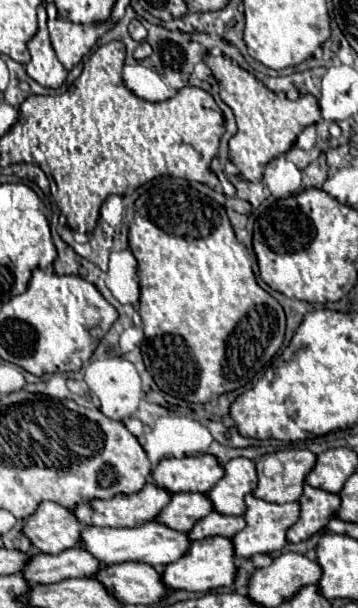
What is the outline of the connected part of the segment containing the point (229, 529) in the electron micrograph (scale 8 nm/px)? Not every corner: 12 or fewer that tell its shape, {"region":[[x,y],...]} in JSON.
{"region":[[211,512],[193,526],[191,540],[233,538],[245,528],[243,516]]}

